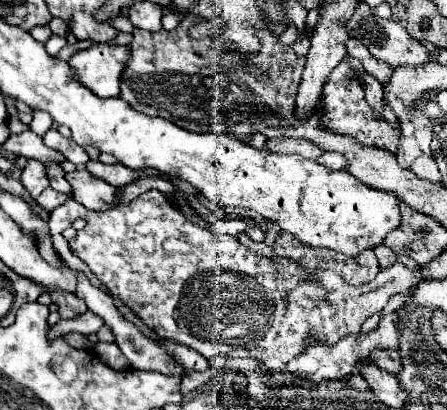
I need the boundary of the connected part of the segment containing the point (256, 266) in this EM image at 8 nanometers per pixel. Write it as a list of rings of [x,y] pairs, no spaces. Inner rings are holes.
[[[156,189],[140,193],[138,199],[126,205],[90,213],[94,213],[94,217],[86,219],[86,227],[70,241],[70,249],[160,337],[188,345],[208,359],[252,357],[268,371],[284,369],[290,359],[310,345],[334,345],[344,335],[358,333],[362,323],[372,313],[382,311],[392,295],[408,293],[416,285],[414,273],[402,263],[382,269],[376,279],[364,287],[350,287],[334,271],[316,271],[316,275],[310,277],[290,259],[260,257],[246,249],[236,237],[216,235],[188,223],[170,199]],[[310,331],[316,335],[312,343],[306,341]]]

